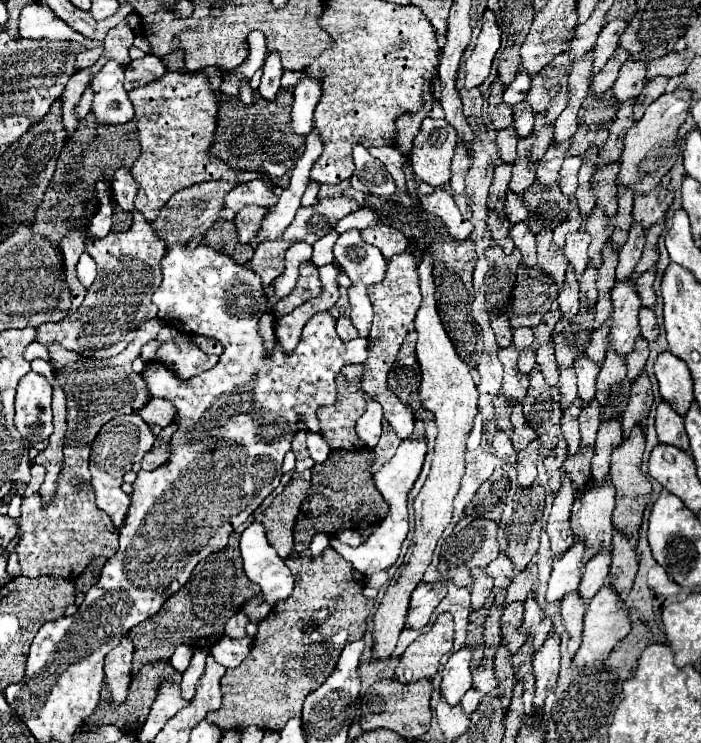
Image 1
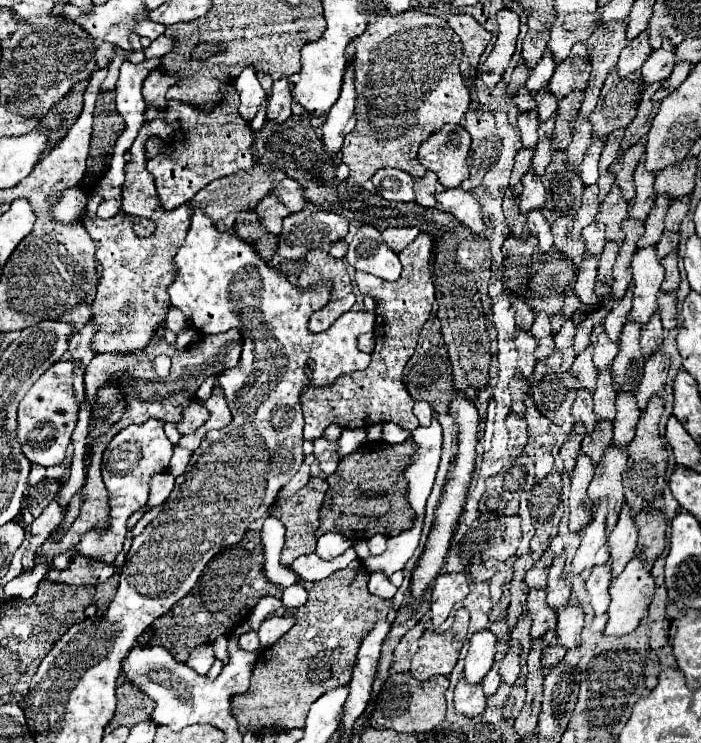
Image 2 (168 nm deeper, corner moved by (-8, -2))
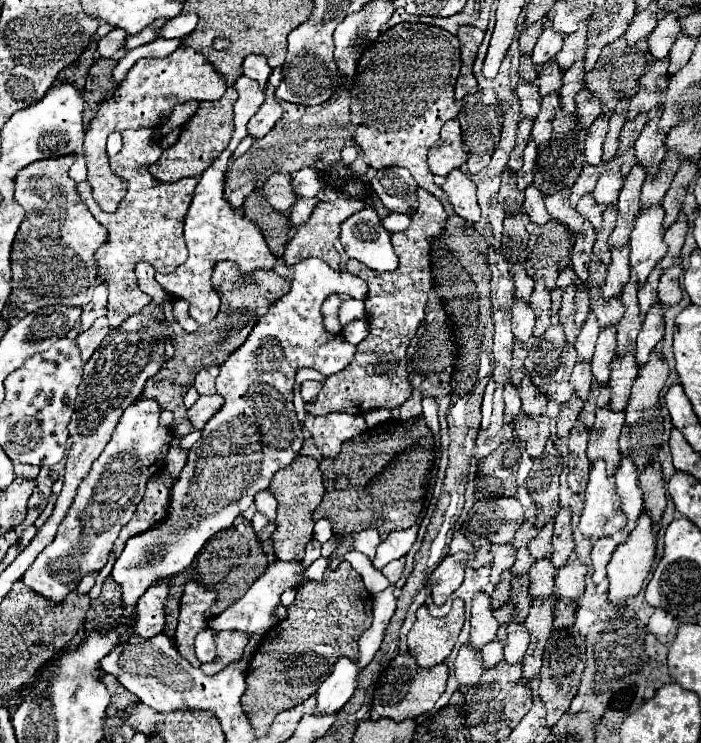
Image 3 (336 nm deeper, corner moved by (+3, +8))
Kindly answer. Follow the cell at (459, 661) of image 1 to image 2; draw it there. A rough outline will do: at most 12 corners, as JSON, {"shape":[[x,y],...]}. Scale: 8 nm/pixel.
{"shape":[[478,630],[464,660],[468,682],[482,682],[494,664],[496,636]]}

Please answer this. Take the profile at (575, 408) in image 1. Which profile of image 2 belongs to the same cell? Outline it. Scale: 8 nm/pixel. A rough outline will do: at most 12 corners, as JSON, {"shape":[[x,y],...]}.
{"shape":[[578,390],[572,406],[574,418],[592,432],[596,424],[592,392]]}

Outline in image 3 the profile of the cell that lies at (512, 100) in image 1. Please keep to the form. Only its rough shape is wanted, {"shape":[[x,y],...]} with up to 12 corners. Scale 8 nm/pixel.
{"shape":[[543,30],[531,62],[543,66],[563,46],[563,36]]}

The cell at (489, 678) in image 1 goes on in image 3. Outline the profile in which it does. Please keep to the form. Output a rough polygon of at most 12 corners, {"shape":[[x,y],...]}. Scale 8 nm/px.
{"shape":[[521,624],[507,626],[505,662],[523,660],[529,634]]}

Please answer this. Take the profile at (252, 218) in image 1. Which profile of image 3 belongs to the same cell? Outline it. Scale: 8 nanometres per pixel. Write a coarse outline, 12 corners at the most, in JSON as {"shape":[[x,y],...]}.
{"shape":[[277,172],[261,188],[277,212],[287,212],[297,200],[289,174]]}

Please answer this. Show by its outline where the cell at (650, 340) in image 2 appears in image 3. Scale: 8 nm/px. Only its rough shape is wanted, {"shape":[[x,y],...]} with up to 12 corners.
{"shape":[[661,268],[649,274],[645,286],[639,290],[641,318],[657,304],[657,282]]}

